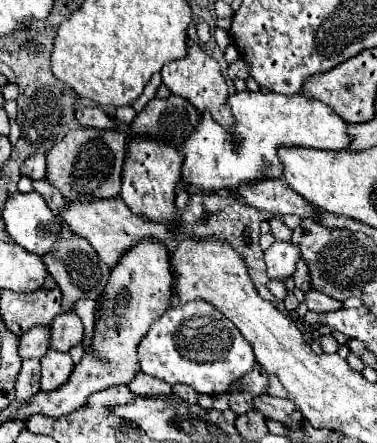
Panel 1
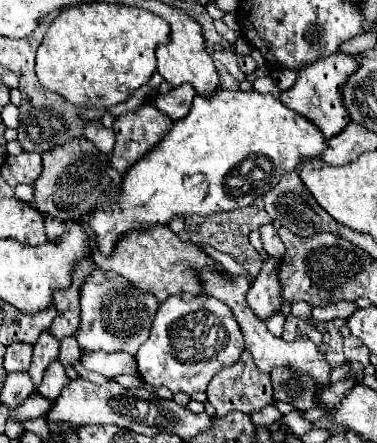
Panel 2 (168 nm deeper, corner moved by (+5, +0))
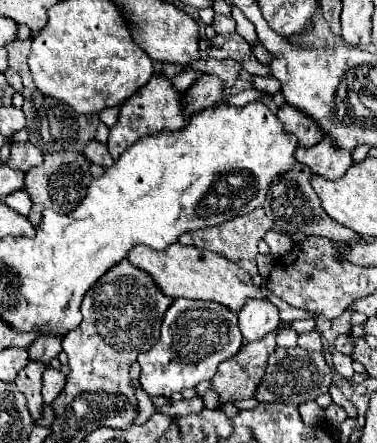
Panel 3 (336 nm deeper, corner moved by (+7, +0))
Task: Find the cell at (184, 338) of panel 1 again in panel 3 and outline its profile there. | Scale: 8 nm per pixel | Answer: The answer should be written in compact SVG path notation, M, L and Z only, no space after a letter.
M175 299L165 313L159 341L137 357L141 365L141 389L149 397L171 397L175 391L209 381L217 373L217 365L233 357L241 345L243 335L237 325L237 315L225 305L215 301Z

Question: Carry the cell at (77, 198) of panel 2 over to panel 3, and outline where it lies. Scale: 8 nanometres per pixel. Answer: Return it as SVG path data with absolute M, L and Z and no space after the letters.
M71 151L47 153L43 165L29 169L25 175L25 191L29 193L29 197L33 201L33 207L31 207L31 213L27 219L33 223L33 227L37 227L41 221L43 209L53 209L53 211L63 213L63 215L69 213L85 197L85 189L87 189L89 181L91 181L89 161L83 155L77 155Z

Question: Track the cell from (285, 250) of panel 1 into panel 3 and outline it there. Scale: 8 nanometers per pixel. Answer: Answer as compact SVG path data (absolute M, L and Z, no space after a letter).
M249 299L237 317L245 341L259 341L281 325L279 309L267 299Z

